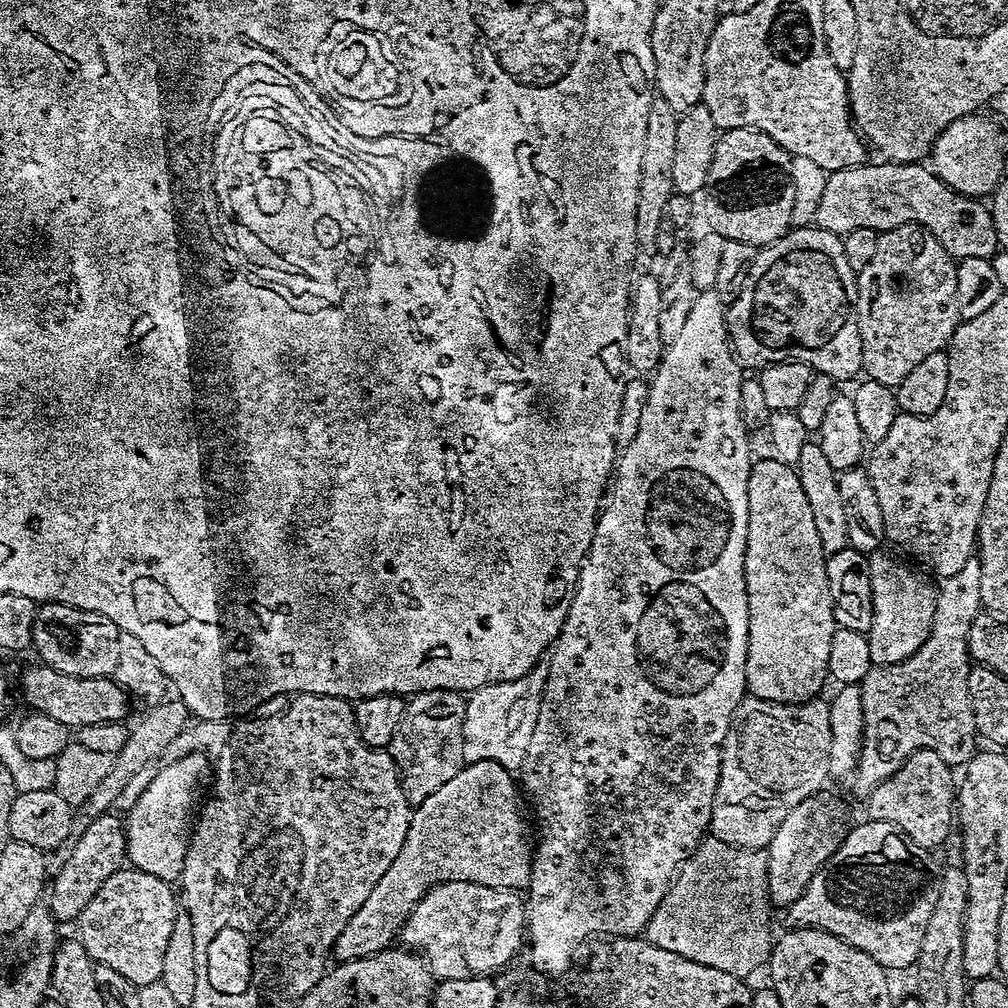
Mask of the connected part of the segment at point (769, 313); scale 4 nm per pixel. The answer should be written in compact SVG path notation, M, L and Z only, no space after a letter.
M793 227L782 238L778 238L772 244L767 244L765 248L757 251L754 262L748 271L748 282L742 293L742 298L733 300L727 305L726 315L728 318L728 330L732 347L741 361L763 366L771 364L777 360L796 360L808 364L816 372L825 372L837 382L848 380L851 376L861 375L864 363L862 362L862 338L860 337L860 323L858 322L858 310L856 309L856 278L857 273L850 270L850 262L846 262L846 250L841 237L835 232L821 232L813 230L811 227Z

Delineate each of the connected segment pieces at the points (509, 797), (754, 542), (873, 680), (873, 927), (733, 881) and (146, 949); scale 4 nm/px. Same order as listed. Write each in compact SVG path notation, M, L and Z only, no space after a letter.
M472 762L461 768L460 773L449 784L438 790L438 794L433 794L427 801L422 802L420 807L413 809L396 853L389 860L378 882L323 944L321 967L328 968L326 970L339 970L379 961L379 956L392 947L397 923L402 922L406 909L429 879L450 875L473 879L474 882L495 888L520 890L527 887L532 863L539 850L538 828L534 823L534 808L526 795L525 785L524 788L520 785L516 775L513 769L504 764Z
M775 458L757 459L750 470L748 483L748 541L744 555L748 595L746 678L747 691L751 695L783 704L803 704L821 695L820 687L829 679L830 638L834 638L834 630L838 627L824 573L825 563L818 526L814 526L814 510L810 510L799 471Z
M976 558L968 560L966 566L962 566L962 570L958 570L958 574L950 574L949 576L943 577L943 579L939 581L936 589L934 626L930 630L926 642L922 642L922 646L914 654L910 654L910 658L906 658L902 662L873 666L866 674L864 681L859 684L860 698L862 700L862 718L864 719L864 741L860 744L860 759L856 761L856 771L854 773L854 779L856 779L858 787L865 788L865 790L877 788L882 782L886 782L886 778L890 778L894 775L894 773L906 763L908 758L913 756L920 748L934 750L949 766L963 766L967 764L971 756L976 755L978 751L978 745L976 745L978 733L976 731L976 723L974 722L974 710L970 706L970 686L968 685L968 669L970 667L968 635L970 634L970 622L974 622L974 618L981 615L982 612L982 605L980 603L981 586L982 576L980 574L980 562L979 559Z
M871 818L865 819L865 824L849 827L848 837L838 846L835 854L824 863L822 868L814 874L814 878L810 878L810 882L806 886L806 890L802 890L802 894L793 904L787 905L789 925L792 928L822 928L830 934L834 934L838 938L842 938L848 944L853 944L858 948L870 954L870 958L874 958L874 962L878 962L886 970L892 968L908 968L911 969L915 965L918 958L918 950L922 950L922 938L926 934L926 925L930 922L930 913L934 911L934 906L938 902L938 890L940 889L940 877L942 875L941 865L936 865L936 860L929 849L918 846L918 842L914 842L914 838L910 838L910 834L906 834L898 826L894 826L890 822L882 822Z
M705 838L680 871L667 879L663 895L649 911L642 936L654 946L682 954L690 962L702 962L702 966L714 966L714 970L748 978L755 968L765 967L772 950L774 936L768 933L768 908L767 851L735 848L721 840Z
M109 874L78 910L74 927L97 973L113 976L124 986L141 986L160 979L162 957L180 921L176 894L169 885L136 875Z

